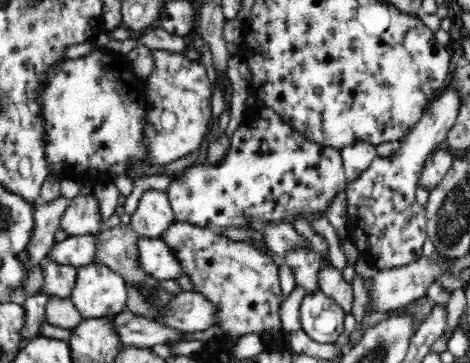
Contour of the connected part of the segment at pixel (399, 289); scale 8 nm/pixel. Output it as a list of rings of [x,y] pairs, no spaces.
[[[424,257],[402,268],[376,272],[370,300],[377,301],[377,308],[372,311],[394,311],[424,297],[428,285],[440,276],[436,260]]]

